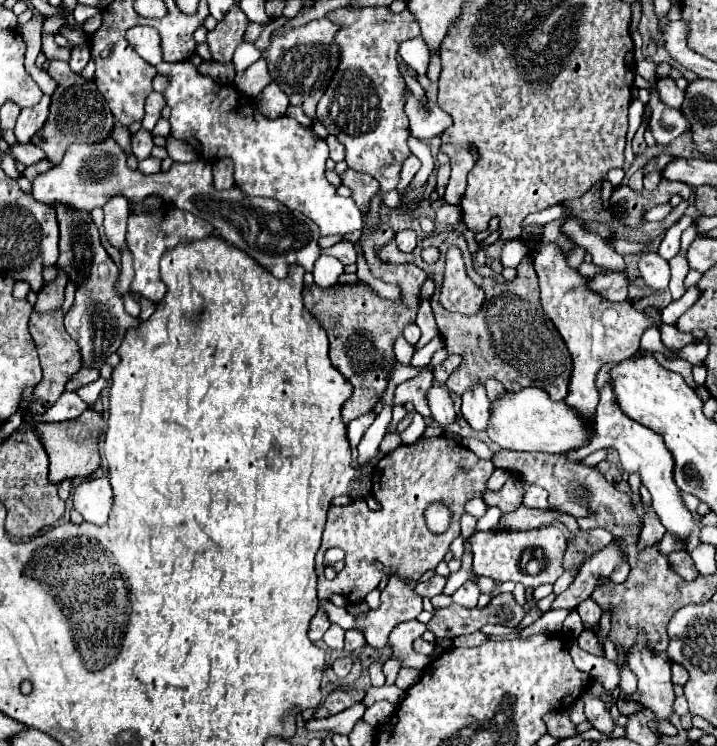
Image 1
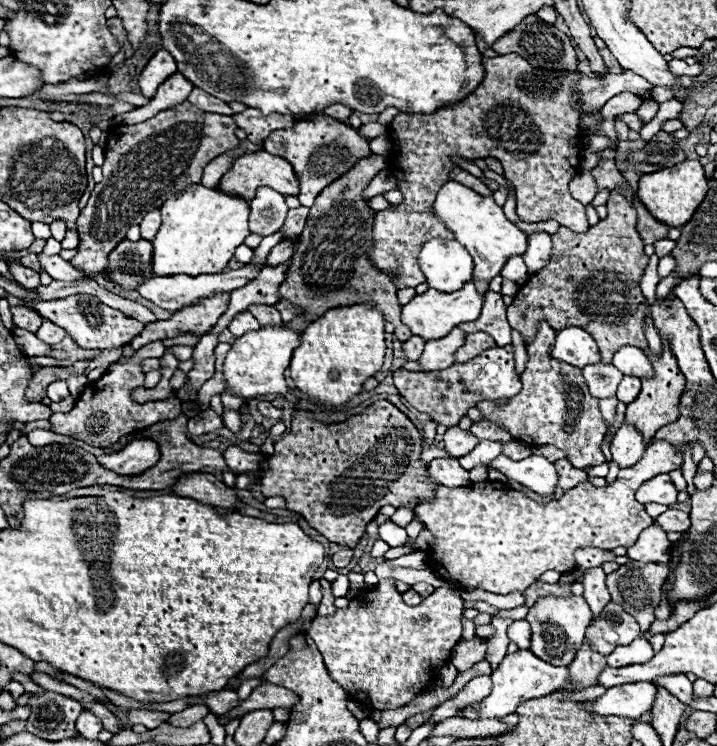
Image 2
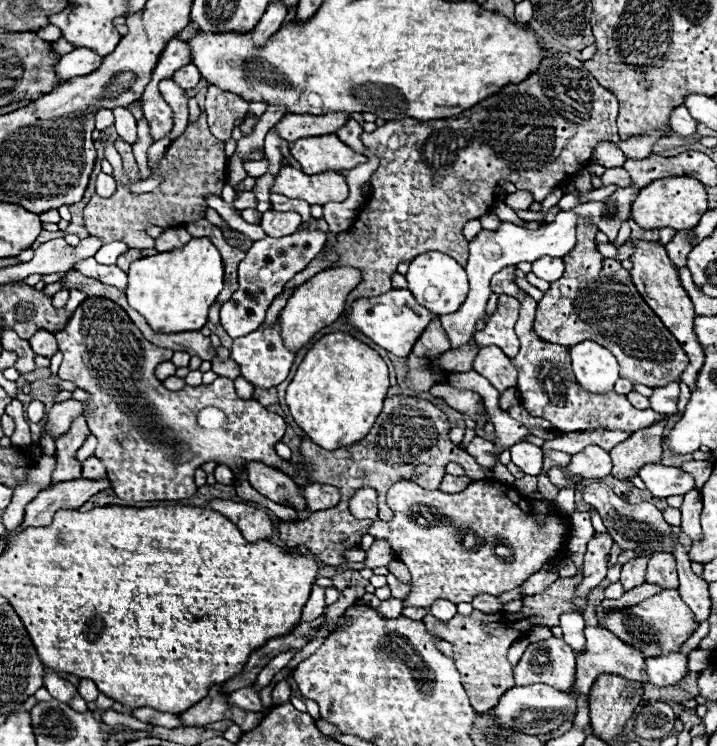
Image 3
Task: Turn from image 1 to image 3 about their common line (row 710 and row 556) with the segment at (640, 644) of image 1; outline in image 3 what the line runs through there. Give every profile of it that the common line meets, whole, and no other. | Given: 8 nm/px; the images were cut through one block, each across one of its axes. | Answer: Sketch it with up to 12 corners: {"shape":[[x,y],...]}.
{"shape":[[656,552],[648,560],[646,582],[678,588],[676,560]]}

